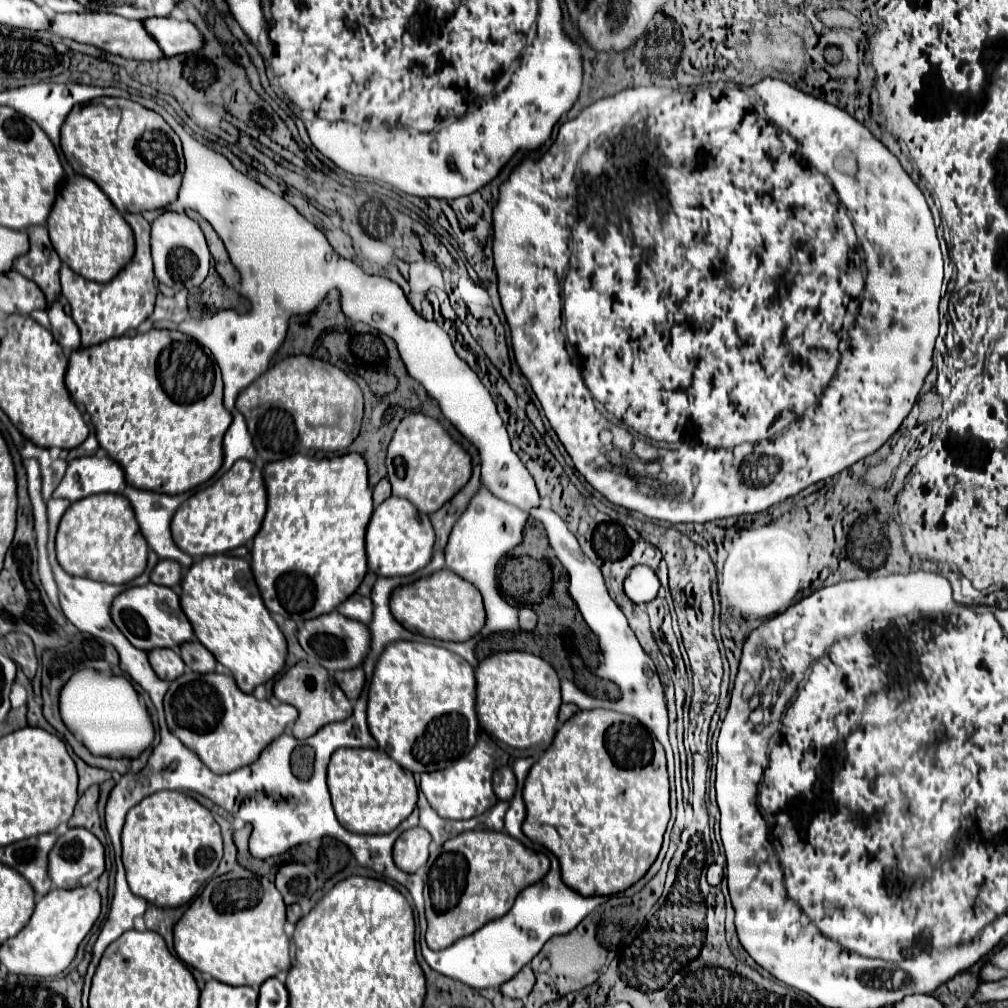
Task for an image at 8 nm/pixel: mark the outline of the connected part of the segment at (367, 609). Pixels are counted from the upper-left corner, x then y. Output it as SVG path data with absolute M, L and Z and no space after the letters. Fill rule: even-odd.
M354 593L352 597L348 597L340 607L338 611L350 619L356 619L356 621L362 621L362 623L368 623L372 621L372 601L370 597L362 597L358 593Z

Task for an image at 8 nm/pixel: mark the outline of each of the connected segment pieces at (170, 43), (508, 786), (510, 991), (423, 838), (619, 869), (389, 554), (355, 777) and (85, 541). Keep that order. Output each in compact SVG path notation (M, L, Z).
M152 17L152 19L146 19L144 25L168 57L174 57L180 53L196 53L204 47L202 33L190 21L178 21L172 17L170 19Z
M500 767L494 773L494 793L502 801L510 801L512 793L516 791L516 777L510 767Z
M526 965L520 973L516 973L516 977L512 977L510 981L506 981L502 985L502 993L512 999L526 999L528 993L532 991L534 983L536 983L536 977L534 977L532 969Z
M424 827L404 831L394 845L394 861L406 873L416 873L428 861L428 845L432 837Z
M608 709L578 711L570 721L566 721L558 729L550 751L546 751L546 755L530 769L526 785L524 785L524 803L526 803L526 821L522 825L524 835L528 839L544 845L546 849L550 849L558 857L560 867L562 867L562 881L570 889L574 889L580 895L614 895L614 893L620 893L620 891L632 887L638 879L642 879L646 875L646 871L652 867L652 863L656 861L660 847L662 847L662 835L664 835L668 819L670 819L670 787L668 787L664 749L654 739L654 735L644 725L640 725L640 721L636 721L634 717L628 717L628 715L616 713L616 711L608 711Z
M392 495L390 499L386 499L382 505L374 509L374 515L370 519L370 525L366 531L368 567L378 577L412 575L430 563L434 541L436 541L436 535L434 535L430 517L420 513L410 501Z
M338 749L328 765L328 787L340 825L352 833L390 833L414 811L418 801L414 775L392 761L382 749Z
M116 493L90 495L72 503L60 521L56 551L64 571L104 583L128 583L142 575L148 563L148 543L140 533L134 509Z

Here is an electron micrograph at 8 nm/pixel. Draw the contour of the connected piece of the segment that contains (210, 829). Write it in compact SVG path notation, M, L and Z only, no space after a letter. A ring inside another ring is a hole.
M158 791L144 797L136 807L128 811L122 831L122 861L126 867L128 885L134 895L146 899L156 907L180 907L186 905L200 887L216 873L222 859L222 833L212 813L202 807L194 797L180 791Z

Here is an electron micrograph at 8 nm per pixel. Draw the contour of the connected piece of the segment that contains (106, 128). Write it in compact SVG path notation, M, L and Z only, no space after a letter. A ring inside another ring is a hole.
M102 97L74 107L62 127L62 151L74 171L96 181L120 213L162 209L178 197L184 175L180 139L158 113L130 99Z

